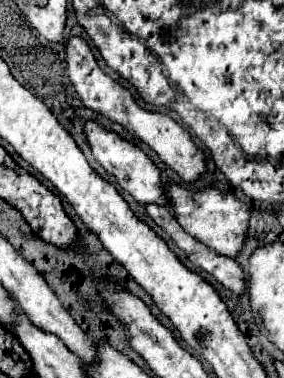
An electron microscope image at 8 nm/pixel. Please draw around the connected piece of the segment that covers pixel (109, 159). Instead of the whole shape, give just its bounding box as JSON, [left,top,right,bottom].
[84,119,166,205]

